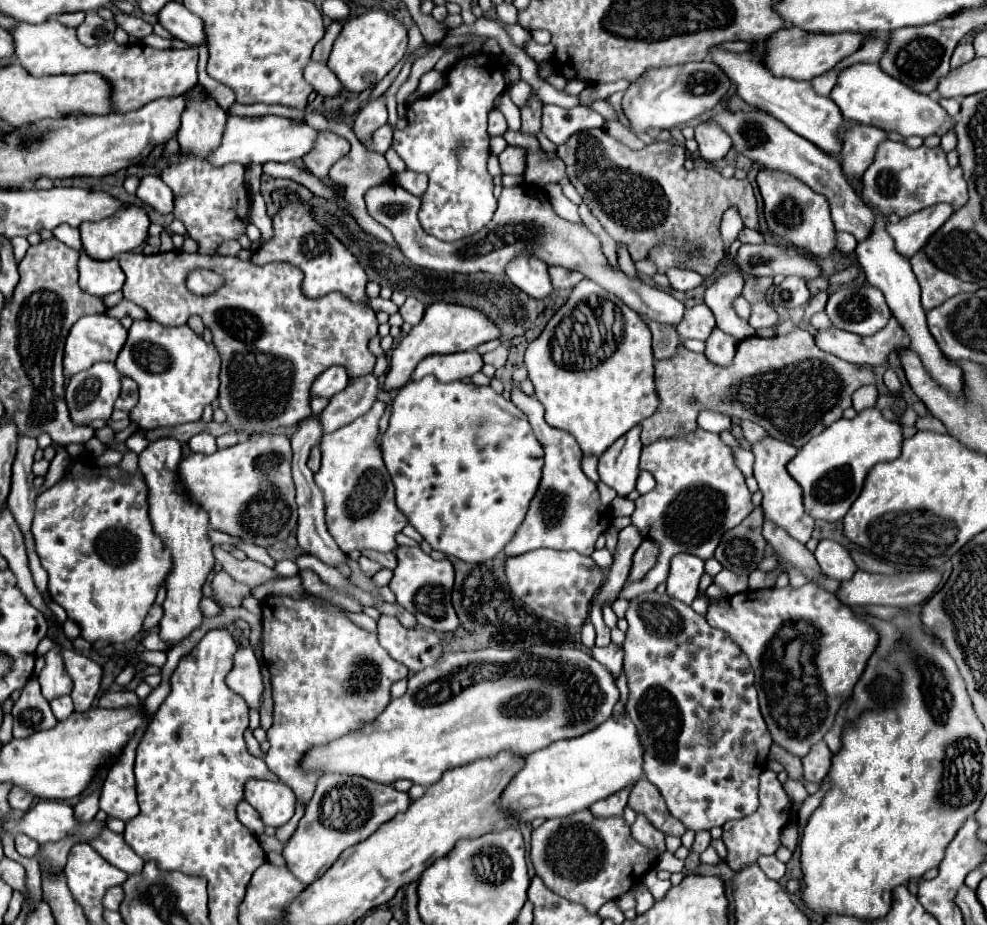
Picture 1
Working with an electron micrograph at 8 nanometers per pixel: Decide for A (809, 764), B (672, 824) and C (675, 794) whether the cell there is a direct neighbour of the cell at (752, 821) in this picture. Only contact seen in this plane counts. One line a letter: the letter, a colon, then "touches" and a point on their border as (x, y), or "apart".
A: apart
B: apart
C: touches (758, 802)

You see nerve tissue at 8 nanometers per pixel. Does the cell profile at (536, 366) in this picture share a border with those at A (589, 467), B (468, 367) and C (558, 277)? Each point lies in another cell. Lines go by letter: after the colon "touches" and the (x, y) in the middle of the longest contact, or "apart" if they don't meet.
A: touches (591, 454)
B: apart
C: touches (577, 283)

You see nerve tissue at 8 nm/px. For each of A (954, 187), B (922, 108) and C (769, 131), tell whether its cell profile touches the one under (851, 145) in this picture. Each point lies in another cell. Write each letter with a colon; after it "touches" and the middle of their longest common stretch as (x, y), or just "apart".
A: touches (873, 157)
B: touches (870, 125)
C: touches (843, 172)

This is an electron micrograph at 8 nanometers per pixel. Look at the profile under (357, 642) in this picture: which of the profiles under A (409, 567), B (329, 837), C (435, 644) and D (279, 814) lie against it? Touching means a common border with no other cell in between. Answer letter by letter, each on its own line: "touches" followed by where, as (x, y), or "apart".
A: apart
B: touches (314, 790)
C: touches (389, 653)
D: touches (290, 787)

